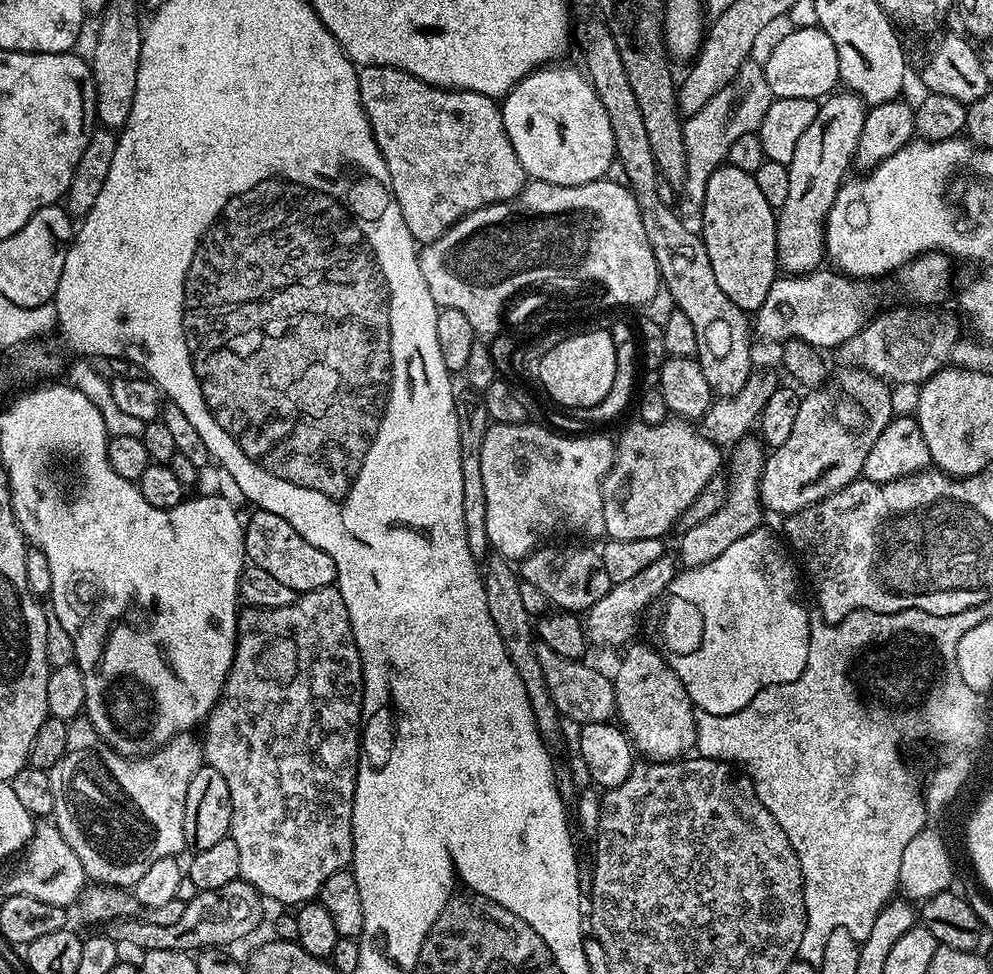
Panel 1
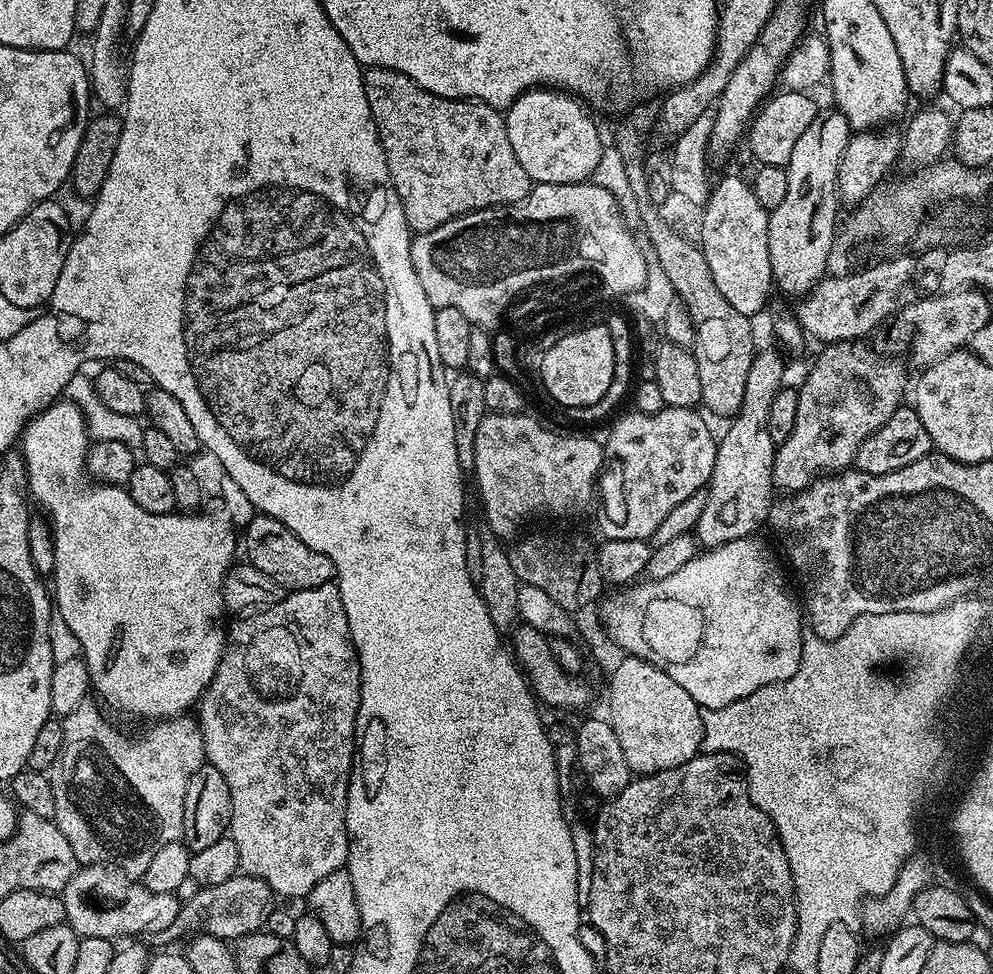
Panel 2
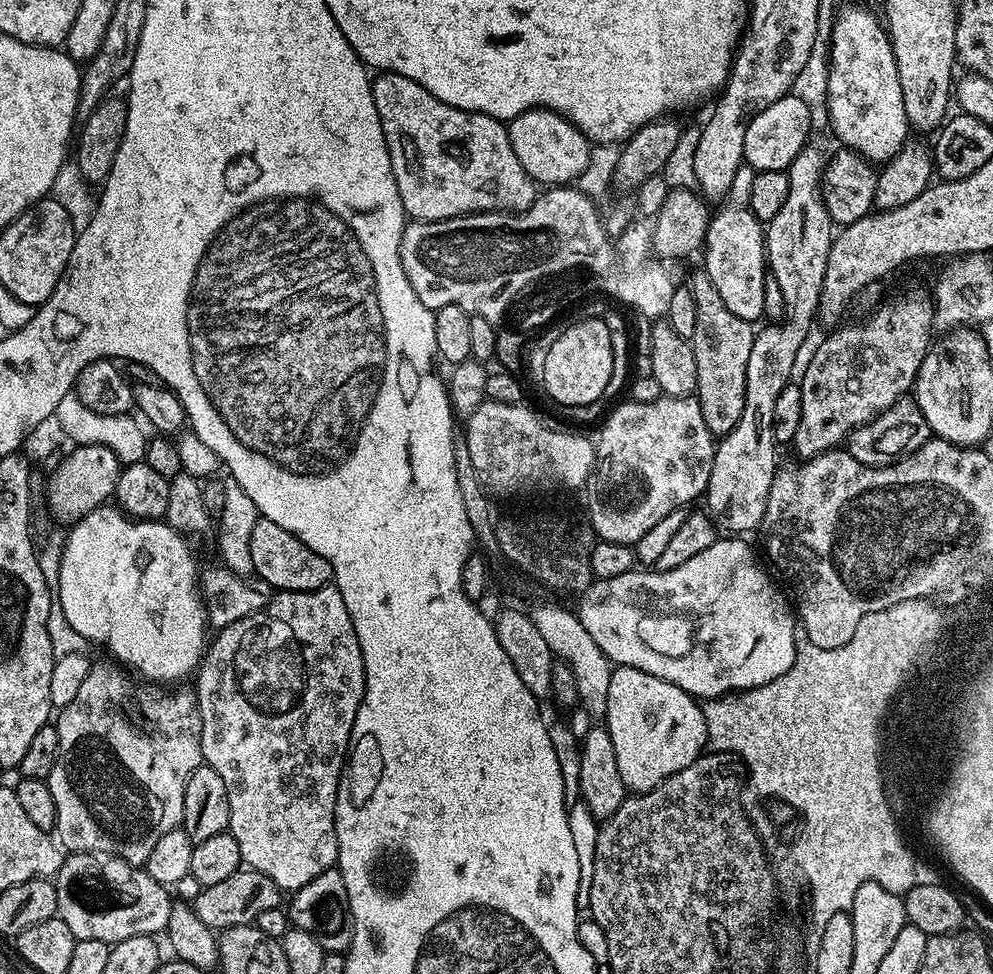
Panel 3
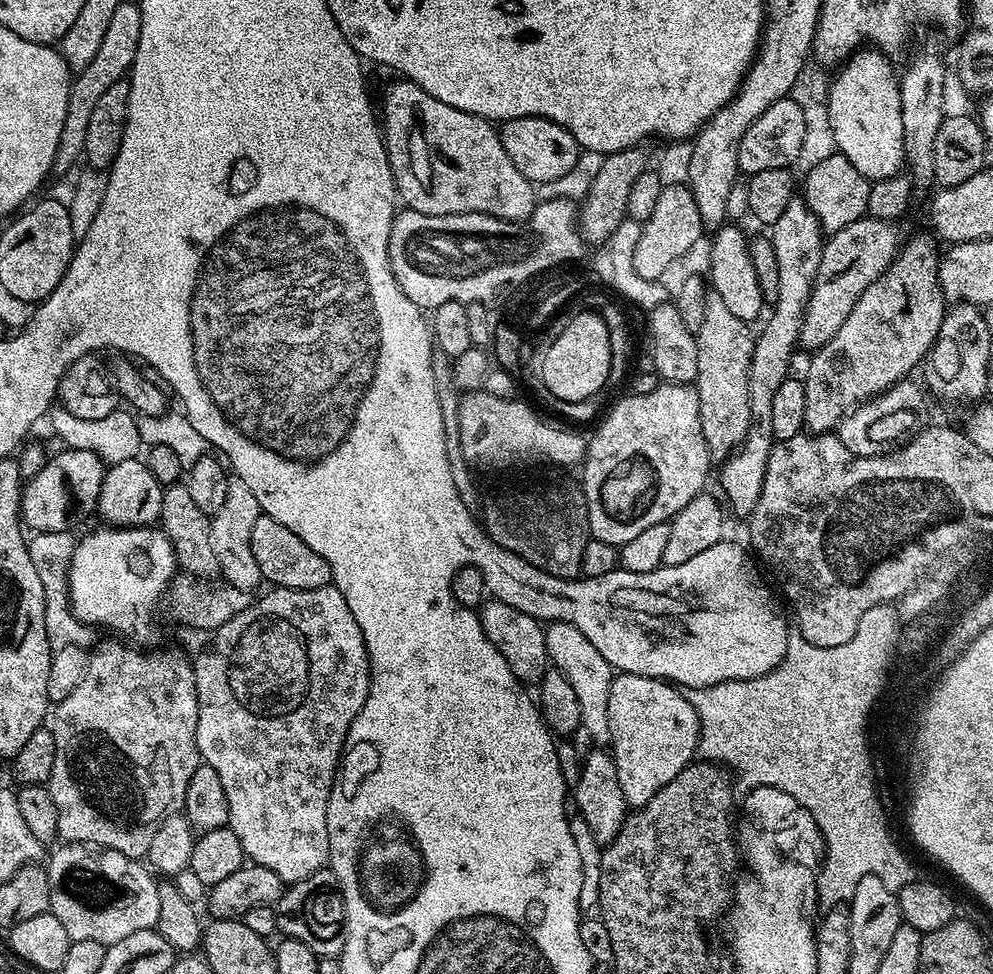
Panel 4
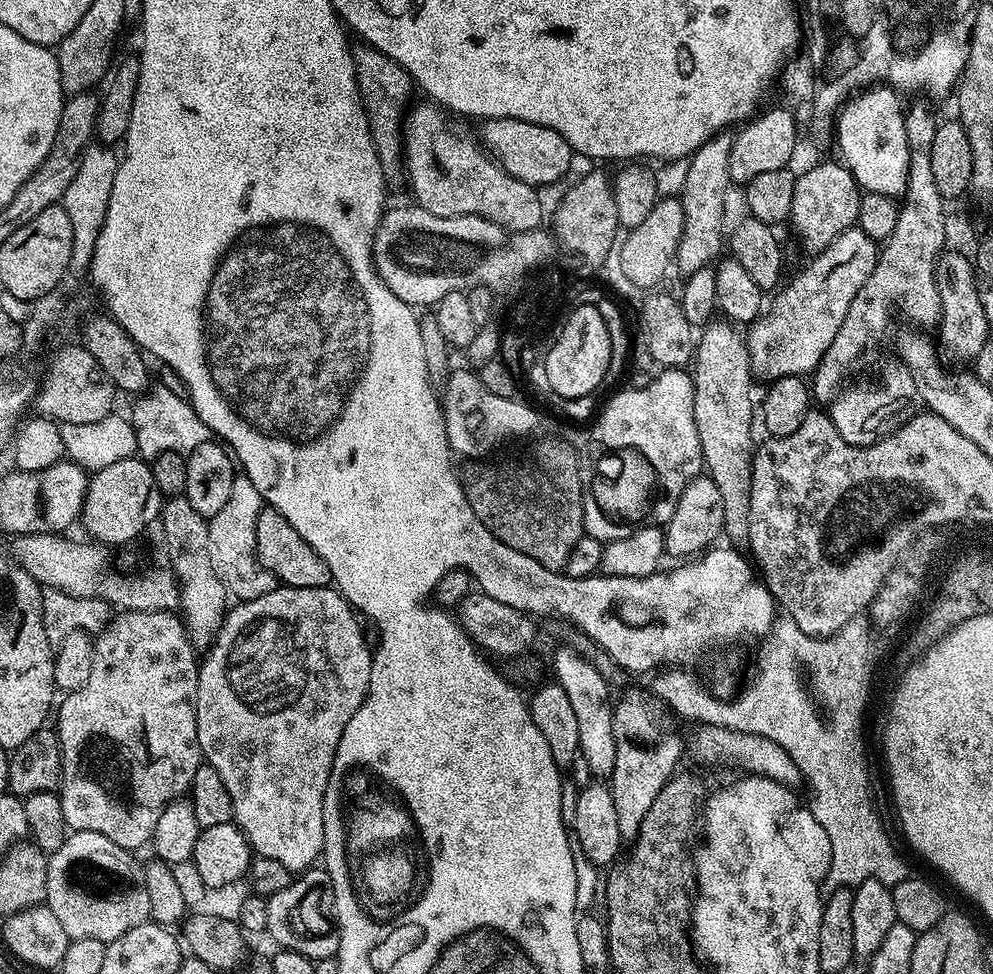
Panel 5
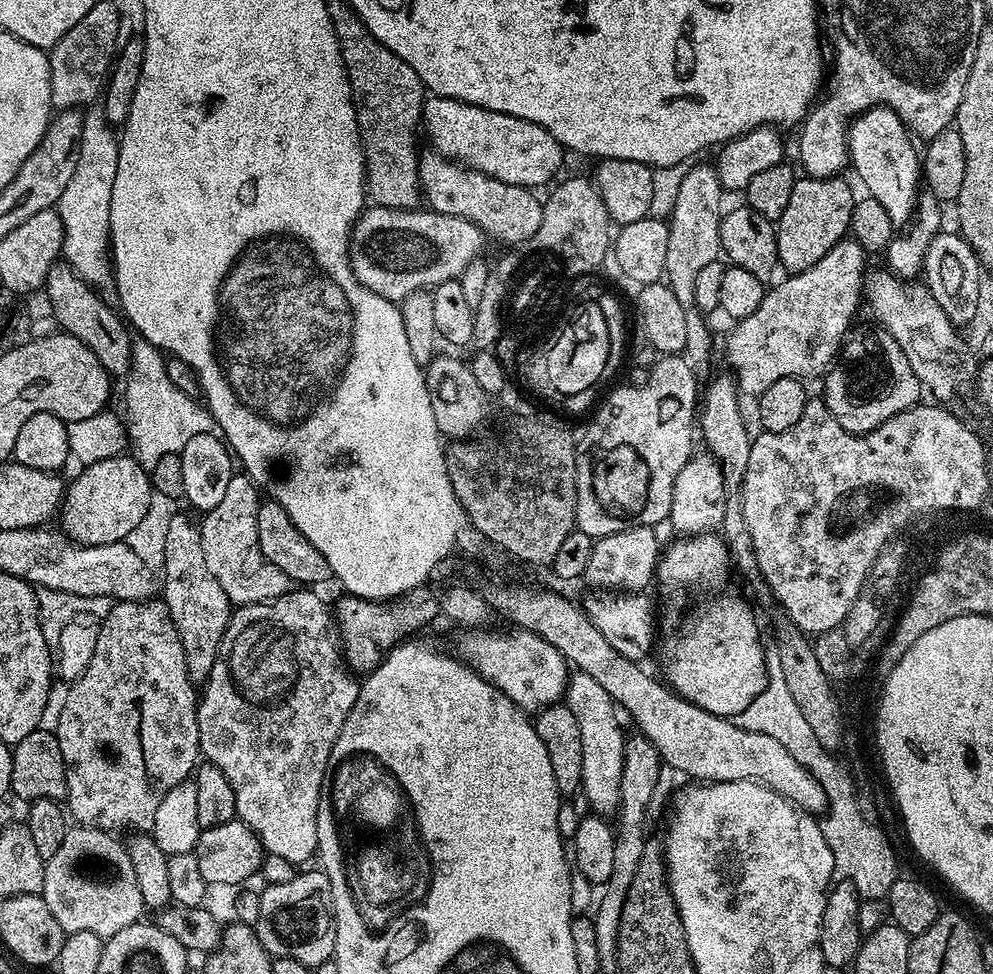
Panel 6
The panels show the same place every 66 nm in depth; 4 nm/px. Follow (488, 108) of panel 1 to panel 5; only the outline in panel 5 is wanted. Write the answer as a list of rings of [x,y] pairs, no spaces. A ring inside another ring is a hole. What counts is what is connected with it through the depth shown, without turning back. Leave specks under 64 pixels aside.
[[[435,102],[413,103],[402,125],[402,164],[412,183],[415,203],[430,214],[481,216],[508,232],[541,227],[546,214],[533,185],[514,178],[449,113]]]

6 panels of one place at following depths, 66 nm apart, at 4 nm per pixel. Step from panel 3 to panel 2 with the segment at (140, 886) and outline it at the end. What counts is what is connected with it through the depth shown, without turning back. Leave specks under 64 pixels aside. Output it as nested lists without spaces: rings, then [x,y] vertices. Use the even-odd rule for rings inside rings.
[[[106,864],[77,867],[64,887],[62,899],[66,906],[65,921],[81,938],[106,938],[110,941],[115,941],[116,936],[144,938],[153,932],[166,930],[166,926],[178,918],[182,903],[175,894],[152,892],[139,879]]]

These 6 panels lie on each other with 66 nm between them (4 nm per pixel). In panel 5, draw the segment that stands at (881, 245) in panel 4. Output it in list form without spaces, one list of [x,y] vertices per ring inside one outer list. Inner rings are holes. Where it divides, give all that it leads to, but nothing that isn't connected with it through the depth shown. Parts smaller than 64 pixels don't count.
[[[860,226],[847,228],[826,246],[826,250],[815,253],[800,274],[775,293],[772,309],[770,304],[747,329],[753,373],[757,377],[765,376],[765,381],[771,382],[780,376],[807,377],[815,372],[818,362],[822,362],[822,354],[830,350],[830,342],[834,342],[846,319],[846,310],[850,310],[854,294],[866,286],[866,278],[870,278],[874,270],[877,255],[878,244]]]

